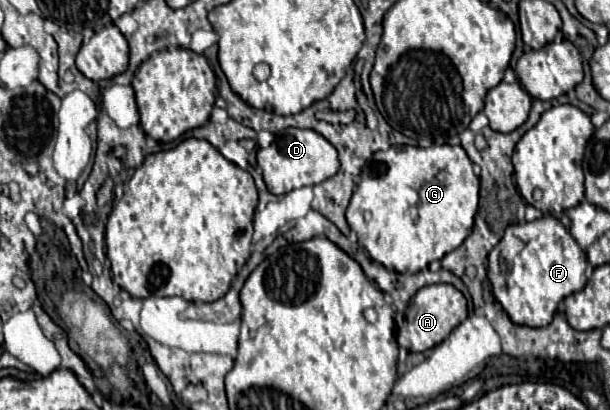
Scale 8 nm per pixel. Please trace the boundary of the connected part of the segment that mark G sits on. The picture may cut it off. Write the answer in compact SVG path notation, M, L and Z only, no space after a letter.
M393 145L387 151L377 151L361 169L357 189L347 207L347 223L357 233L359 243L369 251L373 261L397 273L417 273L465 241L473 227L477 203L479 179L473 173L473 163L463 147L433 145L423 149Z

